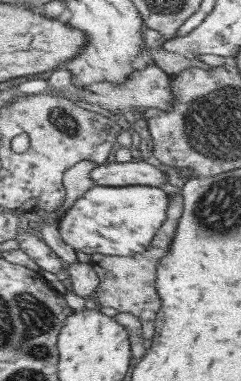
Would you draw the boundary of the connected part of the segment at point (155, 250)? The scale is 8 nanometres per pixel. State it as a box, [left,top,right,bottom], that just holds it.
[92,190,185,340]

